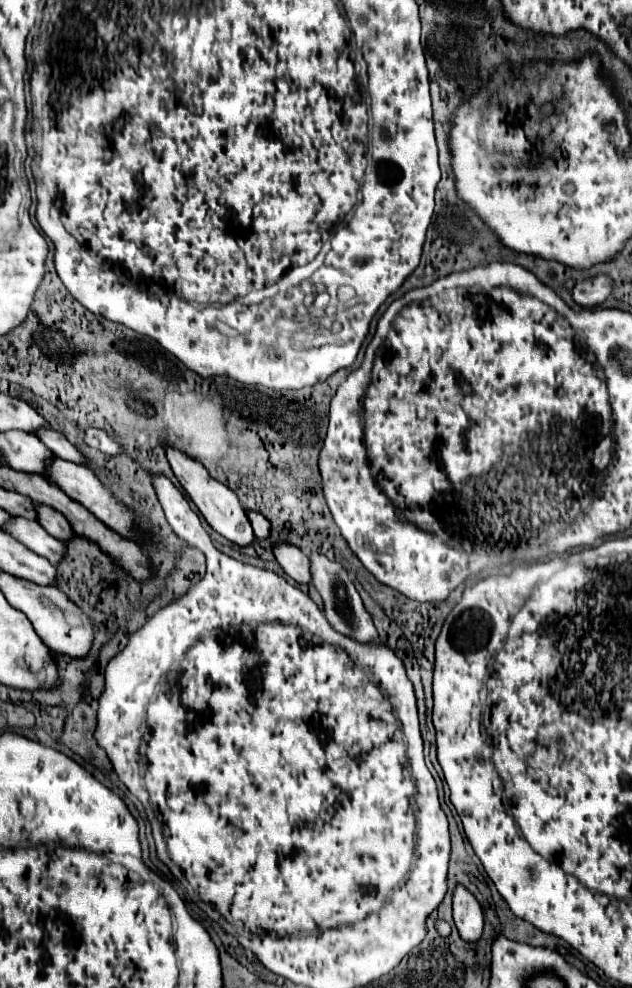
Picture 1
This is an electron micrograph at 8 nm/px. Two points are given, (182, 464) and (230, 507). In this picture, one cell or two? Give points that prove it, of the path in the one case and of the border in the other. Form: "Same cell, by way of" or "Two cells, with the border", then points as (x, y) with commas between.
Same cell, by way of (203, 487)

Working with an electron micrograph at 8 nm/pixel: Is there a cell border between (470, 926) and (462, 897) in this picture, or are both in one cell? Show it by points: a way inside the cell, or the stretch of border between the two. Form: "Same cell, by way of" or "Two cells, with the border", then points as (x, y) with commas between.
Same cell, by way of (471, 909)

